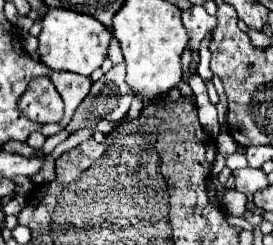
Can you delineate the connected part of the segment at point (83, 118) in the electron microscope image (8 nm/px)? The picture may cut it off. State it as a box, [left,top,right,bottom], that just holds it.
[67,77,133,133]

